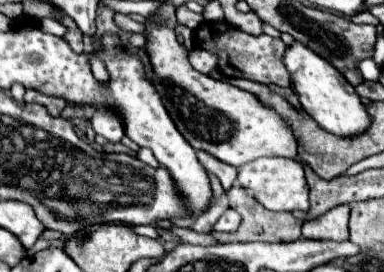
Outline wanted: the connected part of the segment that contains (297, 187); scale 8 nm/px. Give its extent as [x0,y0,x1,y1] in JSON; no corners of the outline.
[238,159,308,211]

